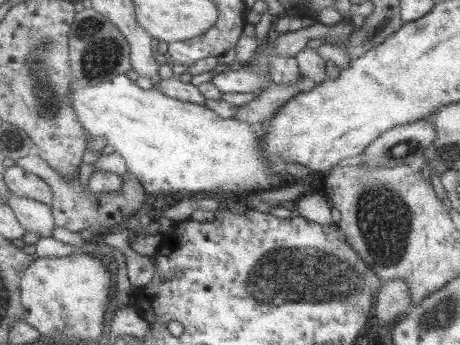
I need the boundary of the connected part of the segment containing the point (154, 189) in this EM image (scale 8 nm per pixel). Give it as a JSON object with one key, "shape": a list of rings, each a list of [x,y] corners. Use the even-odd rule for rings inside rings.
{"shape":[[[117,75],[113,77],[110,81],[105,83],[100,83],[95,86],[82,86],[78,85],[77,82],[74,82],[72,85],[72,90],[70,91],[70,102],[71,107],[73,108],[75,114],[77,115],[78,121],[82,122],[82,125],[85,125],[86,133],[88,133],[92,138],[103,137],[106,139],[108,145],[114,147],[116,153],[118,153],[127,164],[127,172],[132,172],[138,180],[140,180],[146,194],[152,194],[157,196],[162,194],[162,192],[216,192],[223,195],[223,198],[235,198],[236,194],[242,194],[243,197],[247,196],[250,193],[253,193],[254,190],[262,189],[273,189],[286,186],[282,183],[282,178],[278,171],[272,170],[268,160],[265,158],[263,151],[261,150],[261,138],[262,136],[258,135],[251,128],[250,125],[245,124],[244,122],[235,120],[234,118],[222,119],[218,117],[212,110],[209,110],[205,105],[198,105],[192,102],[183,102],[182,100],[177,100],[170,96],[164,95],[160,92],[153,92],[152,90],[141,90],[136,82],[133,82],[126,75]]]}

